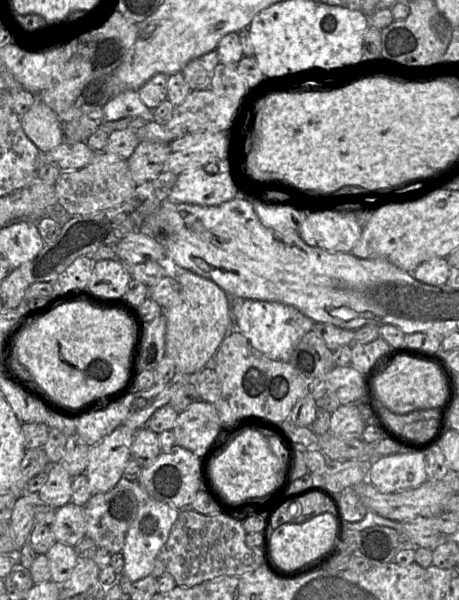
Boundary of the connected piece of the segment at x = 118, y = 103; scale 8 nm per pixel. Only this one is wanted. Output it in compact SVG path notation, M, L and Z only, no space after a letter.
M121 91L113 96L101 109L101 120L117 121L126 117L140 117L153 120L153 110L141 100L137 91Z

